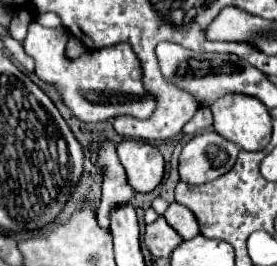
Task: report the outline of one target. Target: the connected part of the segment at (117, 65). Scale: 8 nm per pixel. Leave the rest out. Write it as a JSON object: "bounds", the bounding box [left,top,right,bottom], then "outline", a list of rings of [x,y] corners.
{"bounds":[24,19,154,121],"outline":[[[36,19],[29,24],[24,51],[36,61],[36,75],[54,85],[64,105],[80,119],[80,121],[106,121],[116,115],[136,115],[138,119],[146,119],[154,111],[154,99],[142,87],[140,63],[128,47],[128,43],[116,43],[112,47],[104,47],[100,51],[86,51],[78,59],[68,59],[64,49],[68,41],[68,31],[64,27],[44,27]]]}

